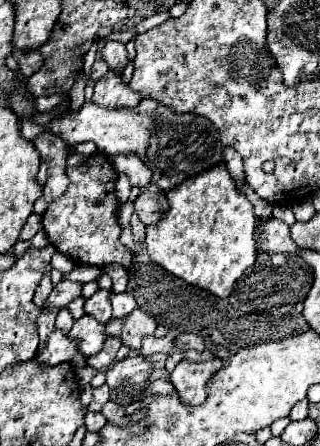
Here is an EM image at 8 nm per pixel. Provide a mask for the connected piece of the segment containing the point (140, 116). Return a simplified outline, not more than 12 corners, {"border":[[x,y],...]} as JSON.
{"border":[[84,103],[48,129],[138,153],[164,191],[224,161],[210,119]]}

